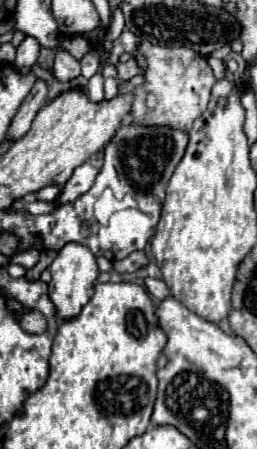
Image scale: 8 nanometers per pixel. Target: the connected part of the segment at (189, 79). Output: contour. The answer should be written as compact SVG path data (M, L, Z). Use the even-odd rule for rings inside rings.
M123 30L121 36L117 40L113 40L113 48L111 48L107 60L103 60L103 62L117 68L117 80L121 84L121 90L125 90L125 86L129 84L129 80L133 76L141 74L145 78L147 90L157 94L159 106L155 108L155 112L151 116L147 116L143 98L135 98L135 102L133 102L133 124L139 124L139 126L169 126L169 128L177 128L177 130L187 132L189 126L193 126L195 118L199 118L203 114L203 110L207 108L207 102L211 96L211 86L215 84L215 76L213 76L207 60L191 48L185 48L185 46L181 46L181 48L153 46L151 42L137 38L129 30ZM123 54L129 54L131 58L127 62L121 62ZM139 56L145 58L147 68L139 66L139 62L137 62Z

